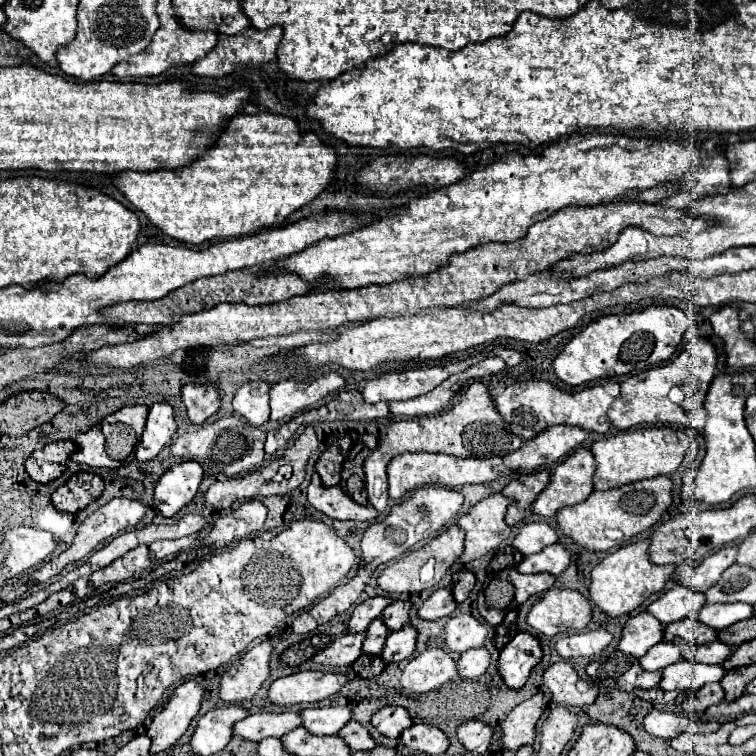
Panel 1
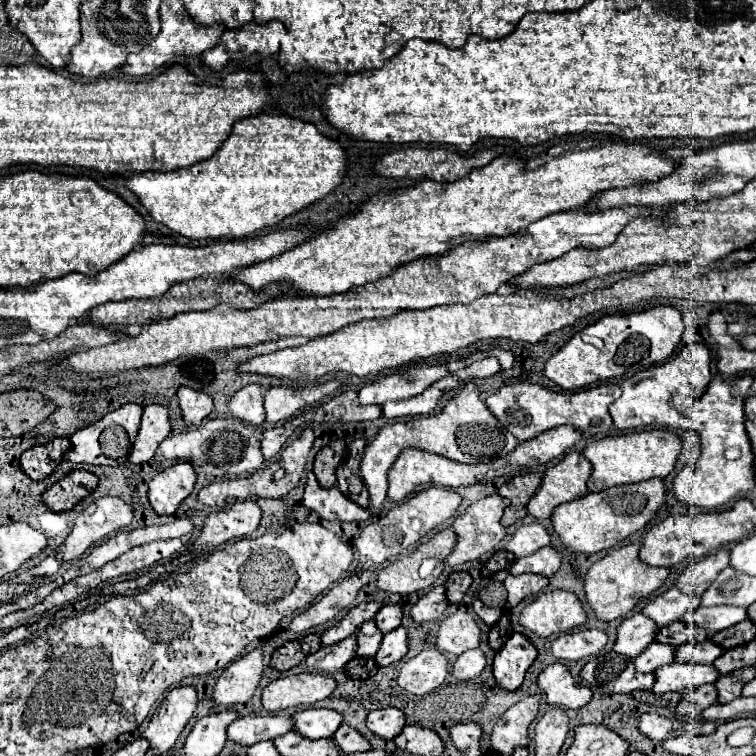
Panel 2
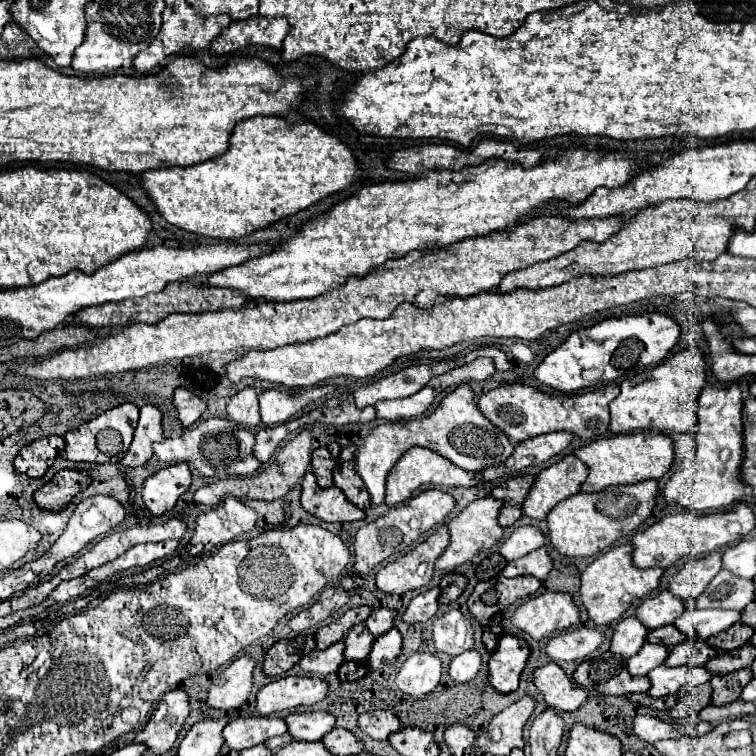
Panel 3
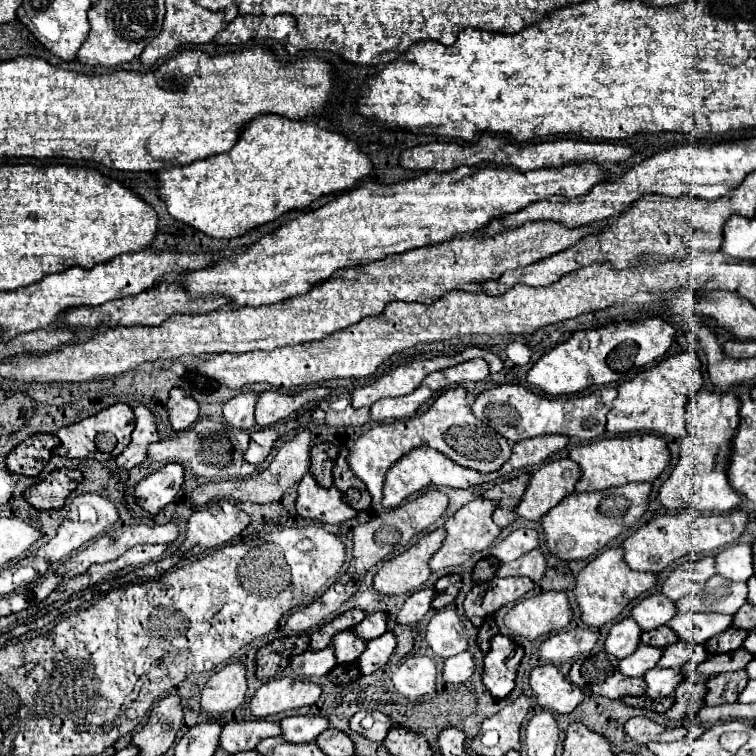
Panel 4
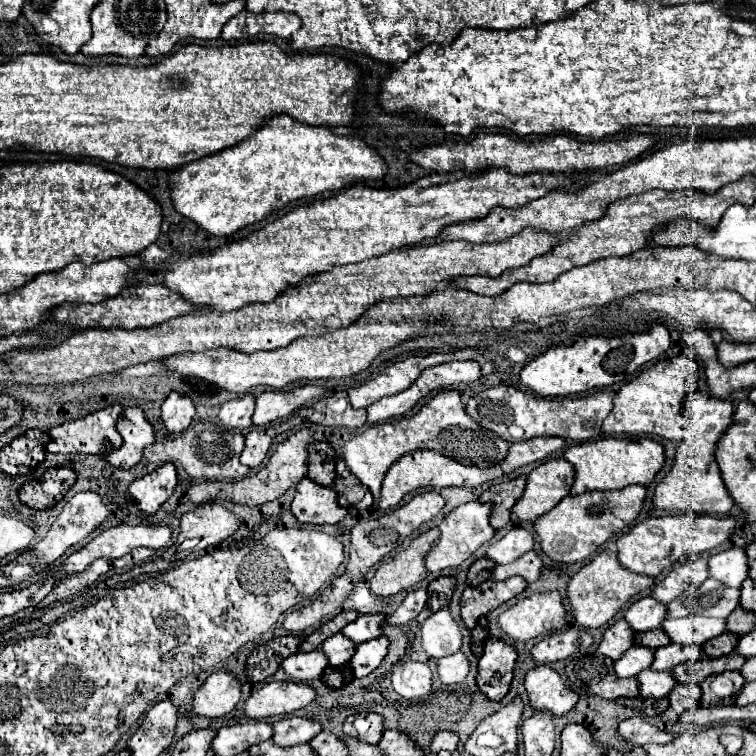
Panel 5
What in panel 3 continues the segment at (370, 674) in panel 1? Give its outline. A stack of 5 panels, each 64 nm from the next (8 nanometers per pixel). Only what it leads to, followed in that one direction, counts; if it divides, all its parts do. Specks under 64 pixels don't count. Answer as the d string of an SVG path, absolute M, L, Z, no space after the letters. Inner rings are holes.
M350 660L350 662L344 662L336 674L340 676L340 680L344 680L344 678L346 680L358 680L358 678L368 674L368 660L360 660L360 662Z

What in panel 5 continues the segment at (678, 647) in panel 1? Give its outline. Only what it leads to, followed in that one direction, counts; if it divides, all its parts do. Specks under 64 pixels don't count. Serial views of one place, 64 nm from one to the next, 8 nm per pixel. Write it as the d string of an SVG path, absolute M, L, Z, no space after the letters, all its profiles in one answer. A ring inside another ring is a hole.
M632 646L620 660L614 662L614 670L620 678L638 676L642 670L650 668L654 658L654 650L646 646Z

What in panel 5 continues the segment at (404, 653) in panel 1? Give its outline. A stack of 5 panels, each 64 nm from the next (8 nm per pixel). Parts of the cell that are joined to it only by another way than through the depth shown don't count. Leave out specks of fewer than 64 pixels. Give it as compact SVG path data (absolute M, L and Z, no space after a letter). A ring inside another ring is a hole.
M380 636L380 638L368 640L364 644L358 644L356 654L350 660L354 676L356 678L364 678L372 670L376 670L380 666L380 662L386 658L388 646L390 646L390 638L388 636Z

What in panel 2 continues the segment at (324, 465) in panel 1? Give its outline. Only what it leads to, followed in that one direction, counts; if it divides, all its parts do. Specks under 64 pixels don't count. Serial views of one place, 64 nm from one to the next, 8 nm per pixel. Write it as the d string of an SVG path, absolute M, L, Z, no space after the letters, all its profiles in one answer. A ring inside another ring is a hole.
M324 448L316 454L314 460L314 474L324 488L332 488L336 484L336 468L338 464L324 464Z

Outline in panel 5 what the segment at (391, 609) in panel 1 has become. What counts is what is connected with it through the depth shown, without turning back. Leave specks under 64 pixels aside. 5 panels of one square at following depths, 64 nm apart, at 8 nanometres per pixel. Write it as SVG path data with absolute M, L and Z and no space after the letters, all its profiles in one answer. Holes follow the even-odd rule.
M362 614L356 622L348 624L342 630L342 634L346 634L350 640L360 644L382 636L382 622L384 622L384 614Z

